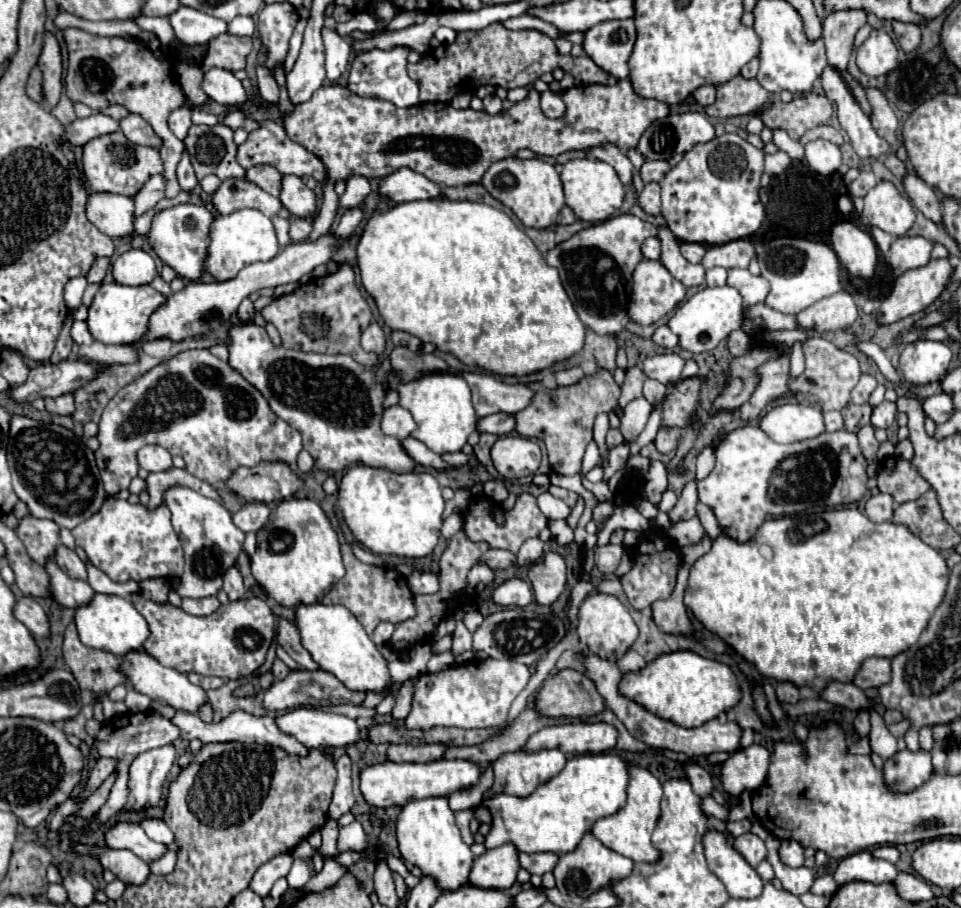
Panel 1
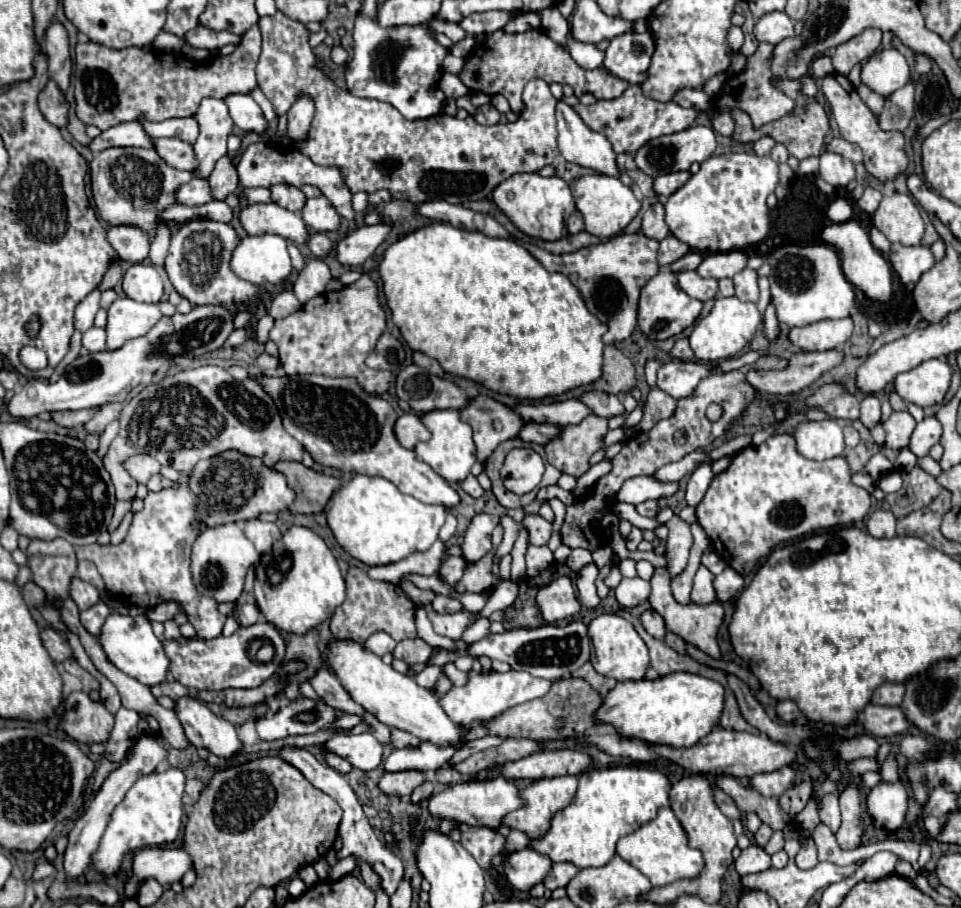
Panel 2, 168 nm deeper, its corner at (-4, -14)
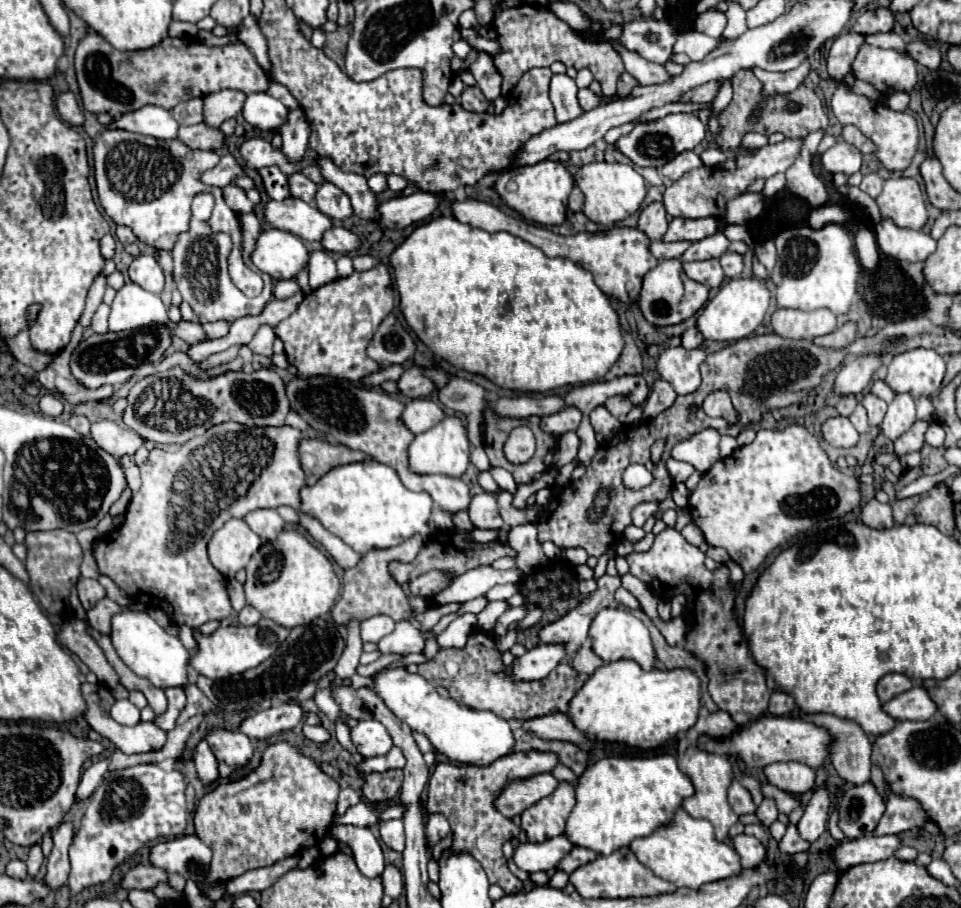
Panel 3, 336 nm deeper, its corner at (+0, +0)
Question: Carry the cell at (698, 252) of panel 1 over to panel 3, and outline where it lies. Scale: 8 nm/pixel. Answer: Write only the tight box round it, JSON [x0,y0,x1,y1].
[650,240,690,260]

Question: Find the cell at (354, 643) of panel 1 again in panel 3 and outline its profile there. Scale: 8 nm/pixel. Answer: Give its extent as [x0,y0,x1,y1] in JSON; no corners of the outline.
[374,668,516,766]

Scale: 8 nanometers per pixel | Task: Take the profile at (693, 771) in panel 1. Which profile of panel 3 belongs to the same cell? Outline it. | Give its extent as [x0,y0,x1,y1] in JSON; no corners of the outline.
[728,780,756,816]

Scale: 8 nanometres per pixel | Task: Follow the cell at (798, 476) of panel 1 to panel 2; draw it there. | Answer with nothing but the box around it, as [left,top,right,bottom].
[696,434,870,576]

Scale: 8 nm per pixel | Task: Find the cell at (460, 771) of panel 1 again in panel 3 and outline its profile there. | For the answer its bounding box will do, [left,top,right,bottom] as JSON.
[496,774,560,818]

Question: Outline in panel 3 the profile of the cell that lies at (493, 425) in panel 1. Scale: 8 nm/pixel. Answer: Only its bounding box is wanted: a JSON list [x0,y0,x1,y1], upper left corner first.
[542,408,582,436]

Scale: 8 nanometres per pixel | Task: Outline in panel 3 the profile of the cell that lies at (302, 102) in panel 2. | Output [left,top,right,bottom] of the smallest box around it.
[280,108,310,160]

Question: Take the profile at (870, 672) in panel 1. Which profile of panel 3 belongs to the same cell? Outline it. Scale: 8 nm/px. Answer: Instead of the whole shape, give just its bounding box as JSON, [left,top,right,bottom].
[878,674,912,702]

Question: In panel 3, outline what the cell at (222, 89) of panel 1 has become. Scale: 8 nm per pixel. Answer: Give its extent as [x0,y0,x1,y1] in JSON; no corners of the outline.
[242,92,288,132]

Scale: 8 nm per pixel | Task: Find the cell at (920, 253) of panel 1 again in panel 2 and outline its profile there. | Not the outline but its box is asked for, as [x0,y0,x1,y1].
[888,244,936,284]

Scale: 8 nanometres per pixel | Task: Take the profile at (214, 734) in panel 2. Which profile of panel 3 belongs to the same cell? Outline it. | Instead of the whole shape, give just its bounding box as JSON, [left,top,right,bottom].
[206,730,254,770]

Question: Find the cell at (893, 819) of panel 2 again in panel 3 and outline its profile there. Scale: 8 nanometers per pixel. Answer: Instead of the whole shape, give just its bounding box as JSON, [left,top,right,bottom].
[838,782,886,840]

